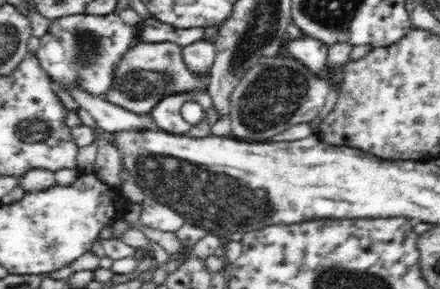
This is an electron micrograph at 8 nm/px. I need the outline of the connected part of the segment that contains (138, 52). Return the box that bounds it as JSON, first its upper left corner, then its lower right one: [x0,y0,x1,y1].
[105,41,209,114]

